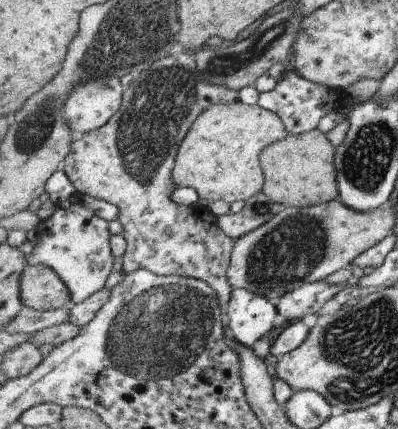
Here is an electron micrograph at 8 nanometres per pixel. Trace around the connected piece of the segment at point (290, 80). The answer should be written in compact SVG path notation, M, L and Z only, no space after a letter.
M288 70L282 79L277 80L272 91L260 94L258 105L271 112L276 112L283 119L289 134L300 135L317 130L323 116L335 111L340 112L339 110L343 109L347 103L353 107L357 105L346 96L342 87L330 87L316 83L301 76L297 70Z

